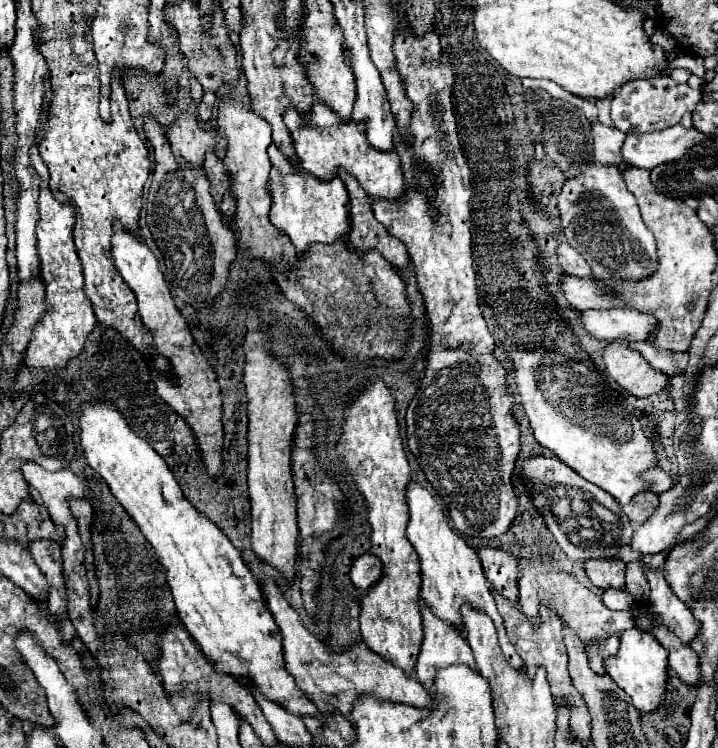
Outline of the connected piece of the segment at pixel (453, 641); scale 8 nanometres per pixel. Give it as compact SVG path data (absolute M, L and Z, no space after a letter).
M425 603L421 605L421 617L425 637L415 665L415 675L425 685L427 691L431 691L431 681L435 679L435 673L447 665L465 663L477 669L473 651L467 645L463 631L459 631L459 627L439 619Z

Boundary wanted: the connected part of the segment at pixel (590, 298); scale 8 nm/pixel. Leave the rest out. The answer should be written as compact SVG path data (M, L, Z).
M563 277L559 283L559 291L563 293L567 305L571 309L607 309L607 307L621 307L623 303L609 293L601 293L595 289L593 281L581 277Z

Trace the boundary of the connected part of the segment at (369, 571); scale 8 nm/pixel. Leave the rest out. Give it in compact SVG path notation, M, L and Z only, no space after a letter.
M361 555L351 563L349 577L355 587L367 589L379 579L379 573L381 573L381 561L371 555Z

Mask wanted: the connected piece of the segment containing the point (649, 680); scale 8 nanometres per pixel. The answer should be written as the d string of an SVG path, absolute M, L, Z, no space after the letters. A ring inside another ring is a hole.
M635 627L623 631L619 635L619 641L621 641L619 651L603 661L607 675L633 699L633 705L641 715L651 713L663 701L665 679L667 679L667 649L663 649L659 641L655 641L655 637Z

